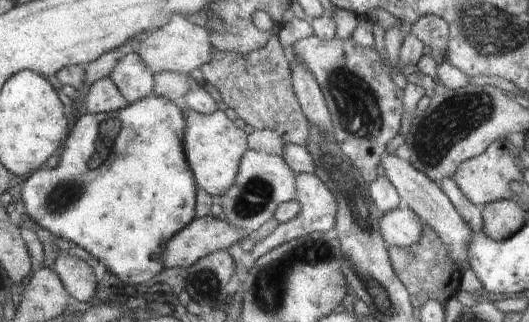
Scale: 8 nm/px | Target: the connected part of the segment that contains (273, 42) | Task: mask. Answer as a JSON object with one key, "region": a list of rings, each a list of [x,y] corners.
{"region":[[[273,34],[269,36],[264,48],[249,53],[222,52],[216,49],[211,50],[211,57],[205,62],[200,70],[204,80],[214,85],[220,92],[223,101],[229,106],[228,110],[234,118],[242,118],[245,124],[250,124],[253,130],[268,129],[277,131],[283,143],[294,143],[305,145],[307,143],[310,129],[306,115],[298,102],[291,73],[290,59],[287,50],[283,48],[279,41],[279,36]]]}

